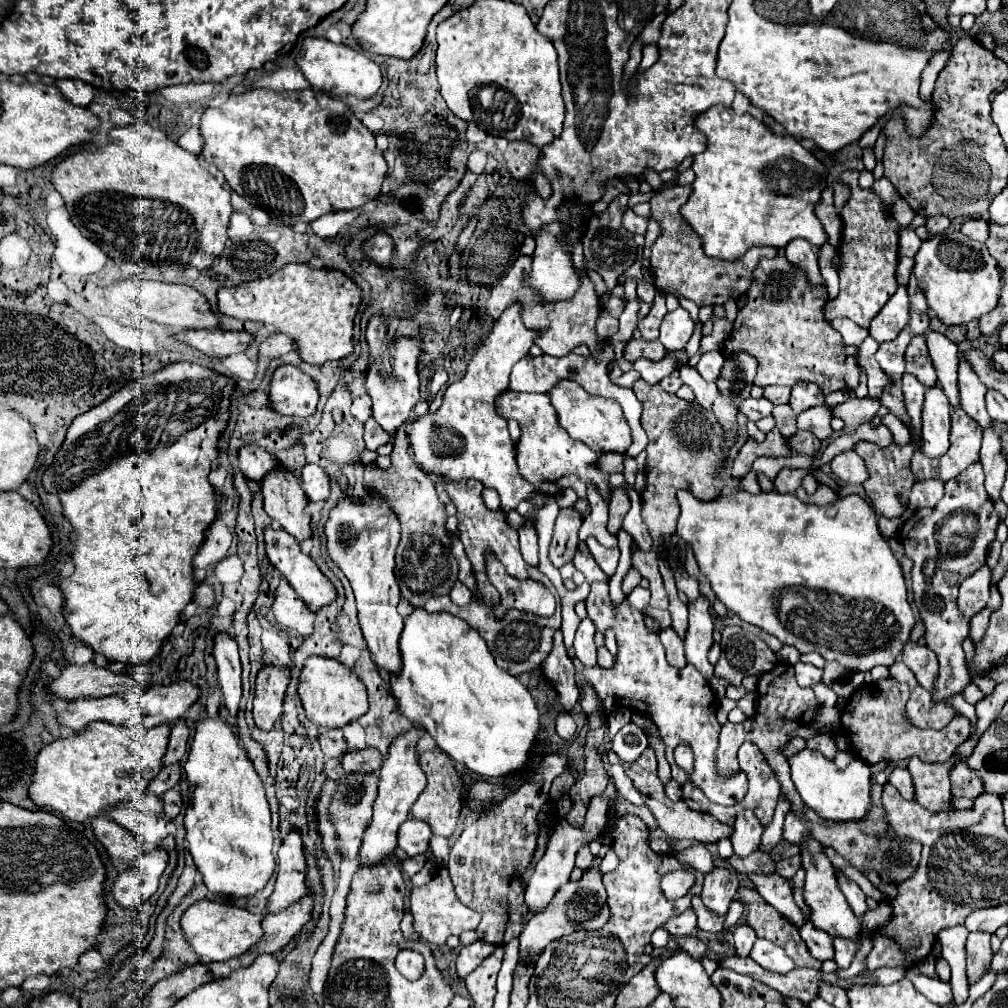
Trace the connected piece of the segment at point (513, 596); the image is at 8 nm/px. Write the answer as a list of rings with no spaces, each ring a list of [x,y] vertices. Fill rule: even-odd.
[[[495,560],[487,564],[487,574],[500,594],[499,604],[492,608],[496,618],[503,618],[509,608],[533,612],[537,616],[551,616],[555,612],[555,598],[543,584],[535,580],[511,580]]]

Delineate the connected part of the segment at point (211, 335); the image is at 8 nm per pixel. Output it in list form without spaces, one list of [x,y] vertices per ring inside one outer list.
[[[191,330],[177,334],[177,338],[193,346],[195,350],[201,350],[217,358],[245,352],[253,342],[253,336],[249,332],[225,332],[225,330]]]

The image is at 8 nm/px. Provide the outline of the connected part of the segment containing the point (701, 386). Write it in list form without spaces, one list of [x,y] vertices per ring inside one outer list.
[[[681,366],[679,376],[695,392],[695,402],[705,410],[711,408],[711,400],[715,400],[715,396],[719,396],[719,390],[715,388],[715,384],[705,382],[699,376],[699,372],[695,372],[695,368],[691,368],[691,366]]]

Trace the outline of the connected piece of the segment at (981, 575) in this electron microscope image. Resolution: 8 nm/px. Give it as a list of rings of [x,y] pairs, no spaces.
[[[985,564],[971,578],[967,578],[959,588],[959,608],[967,612],[967,616],[975,616],[989,602],[991,588],[991,568]]]

